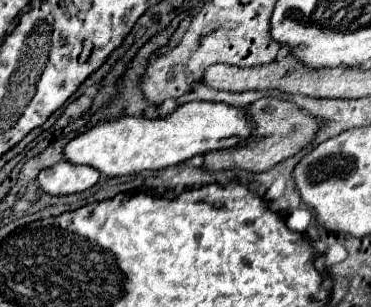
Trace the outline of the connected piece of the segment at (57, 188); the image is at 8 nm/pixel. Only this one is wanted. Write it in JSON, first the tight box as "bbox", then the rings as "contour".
{"bbox":[37,161,99,195],"contour":[[[67,161],[55,163],[53,167],[43,169],[37,175],[39,189],[49,195],[71,195],[81,193],[97,183],[99,175],[93,167],[81,167],[81,165],[69,165]]]}

